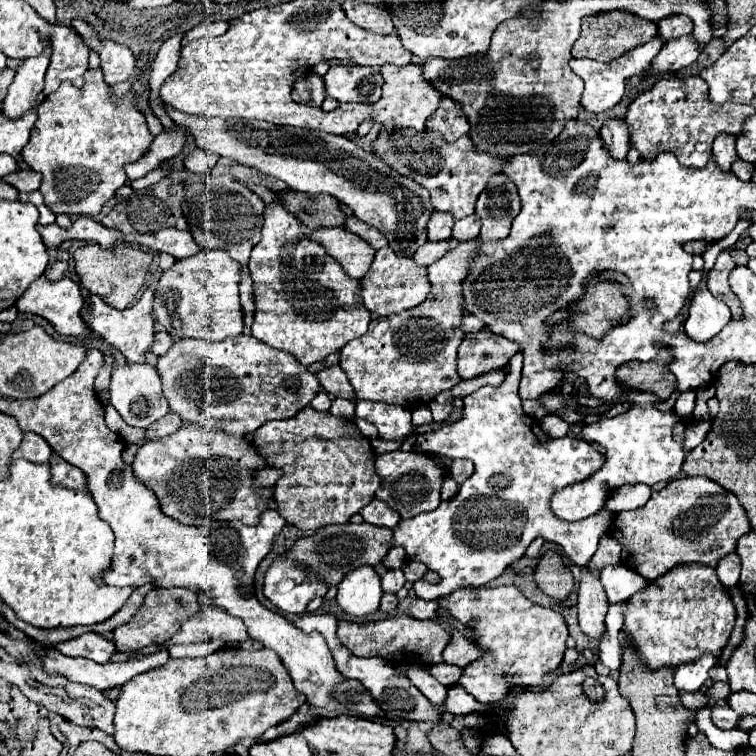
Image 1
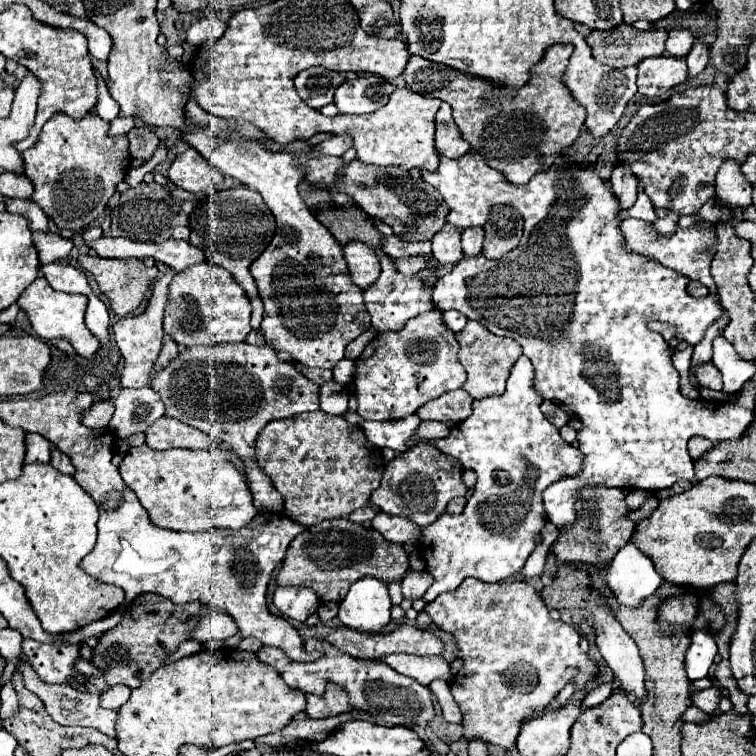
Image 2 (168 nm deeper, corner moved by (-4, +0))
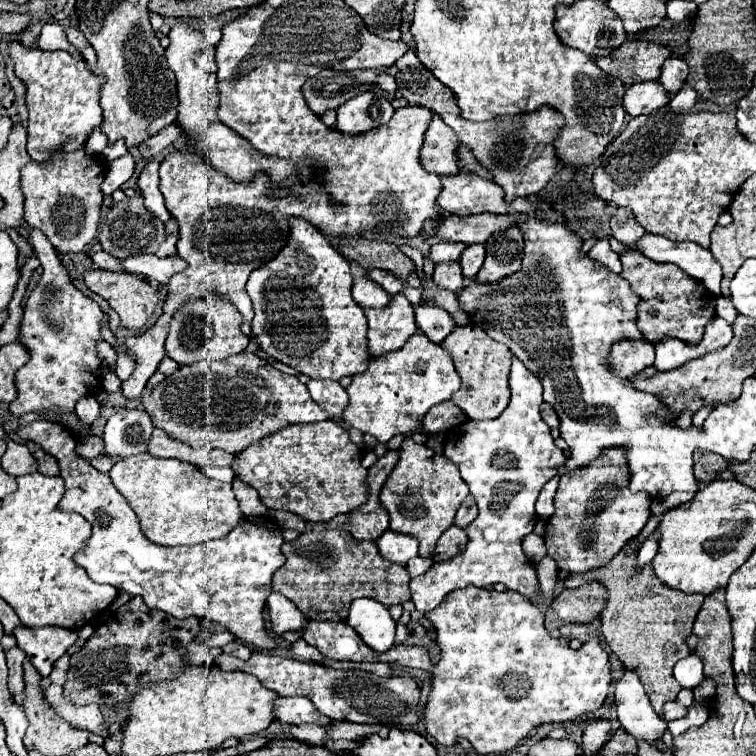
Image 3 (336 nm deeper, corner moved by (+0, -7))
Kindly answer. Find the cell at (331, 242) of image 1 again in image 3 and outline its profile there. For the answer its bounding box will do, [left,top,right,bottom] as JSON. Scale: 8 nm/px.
[352,274,390,308]

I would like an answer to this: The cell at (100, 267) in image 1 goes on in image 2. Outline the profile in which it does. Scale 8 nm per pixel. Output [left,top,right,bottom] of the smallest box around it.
[78,255,158,317]

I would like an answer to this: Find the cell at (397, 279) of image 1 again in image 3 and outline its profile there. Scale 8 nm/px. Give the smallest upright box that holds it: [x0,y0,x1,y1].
[366,294,418,356]

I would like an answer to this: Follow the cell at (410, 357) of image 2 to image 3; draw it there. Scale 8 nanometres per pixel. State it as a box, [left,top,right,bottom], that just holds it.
[344,332,460,456]

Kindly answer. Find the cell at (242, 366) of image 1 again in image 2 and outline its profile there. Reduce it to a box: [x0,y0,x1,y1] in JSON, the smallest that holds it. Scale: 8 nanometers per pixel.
[152,341,318,511]

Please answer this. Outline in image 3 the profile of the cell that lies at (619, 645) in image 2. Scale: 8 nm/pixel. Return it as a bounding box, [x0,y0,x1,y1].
[614,666,666,744]

